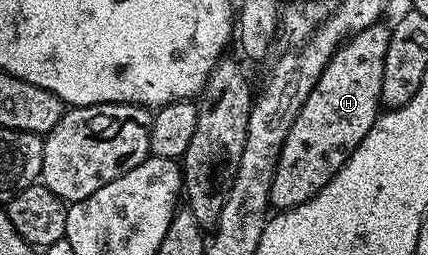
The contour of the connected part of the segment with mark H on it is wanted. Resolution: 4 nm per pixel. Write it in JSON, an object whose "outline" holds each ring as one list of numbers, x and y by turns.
{"outline":[[386,23,369,25,364,31,357,33,355,37,349,37,349,39,334,52,332,59,327,61,324,71,316,83,316,87,312,87,312,93,308,95,308,99,304,99,304,107,300,107,300,115,296,115,296,123,292,123,292,131,288,131,288,139,284,139,284,147,280,151,280,159,276,167,276,175,272,179,272,191,270,192,270,204,275,210,278,208,279,211,285,211,315,197,315,195,338,174,340,167,344,167,344,163,352,155,352,151,356,151,356,147,360,147,364,135,368,135,368,131,374,128,374,121,380,115,382,84,384,83,384,59,388,55,390,31,391,26,389,24,386,25]]}

